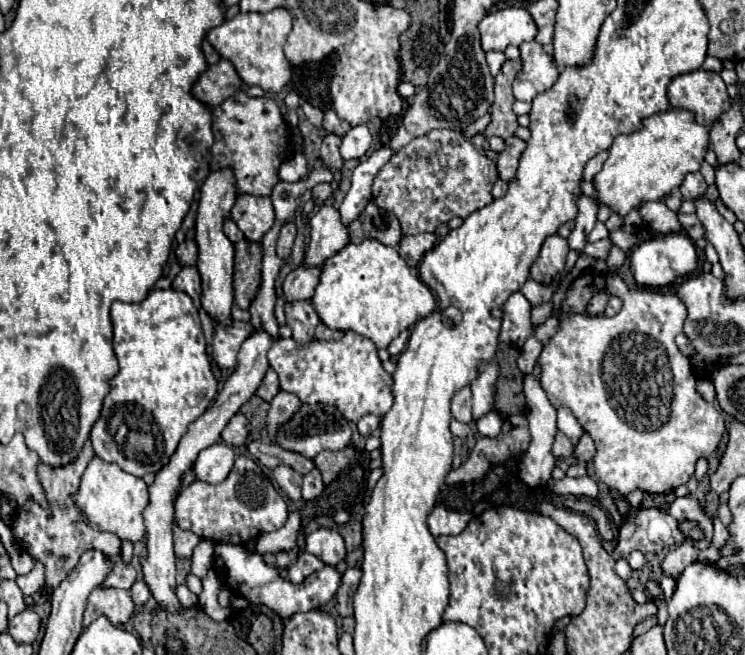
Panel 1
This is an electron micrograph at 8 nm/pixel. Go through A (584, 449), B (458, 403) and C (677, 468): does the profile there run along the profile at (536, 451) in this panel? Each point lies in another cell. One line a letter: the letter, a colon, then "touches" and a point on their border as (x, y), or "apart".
A: apart
B: apart
C: touches (547, 395)

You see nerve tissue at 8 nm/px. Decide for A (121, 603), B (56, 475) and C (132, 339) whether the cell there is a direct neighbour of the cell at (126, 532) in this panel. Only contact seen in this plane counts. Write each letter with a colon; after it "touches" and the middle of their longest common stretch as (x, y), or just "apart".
A: apart
B: touches (82, 513)
C: touches (118, 465)

